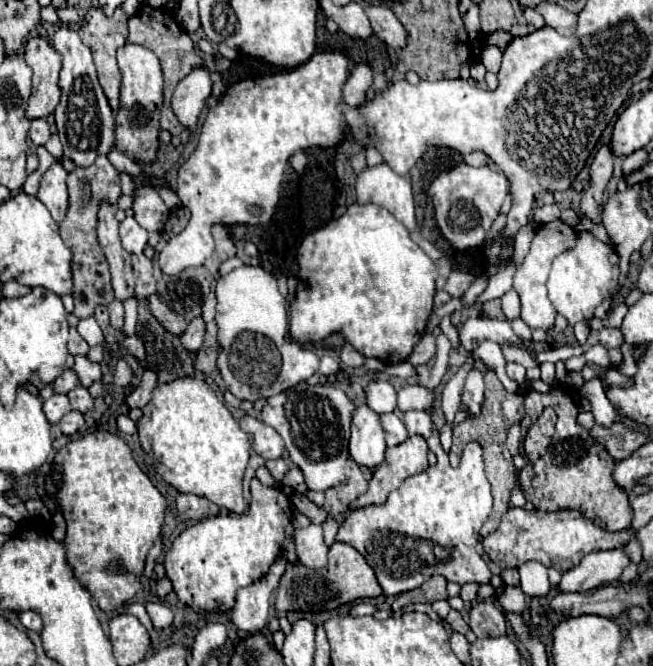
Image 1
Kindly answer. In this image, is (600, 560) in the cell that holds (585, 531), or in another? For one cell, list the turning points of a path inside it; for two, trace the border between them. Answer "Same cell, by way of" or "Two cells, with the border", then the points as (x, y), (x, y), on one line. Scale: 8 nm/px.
Two cells, with the border (562, 574), (577, 567), (587, 553), (621, 547), (625, 548)

